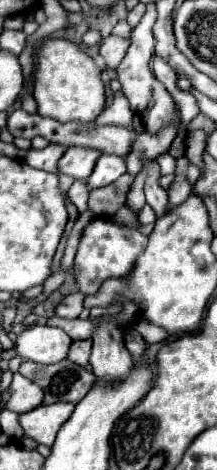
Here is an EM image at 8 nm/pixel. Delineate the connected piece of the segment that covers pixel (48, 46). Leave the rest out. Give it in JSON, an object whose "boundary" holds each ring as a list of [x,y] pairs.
{"boundary":[[[47,40],[37,52],[33,96],[37,102],[37,112],[45,118],[53,118],[63,124],[65,122],[93,122],[105,108],[105,84],[101,80],[101,68],[77,44],[73,44],[69,40]]]}

